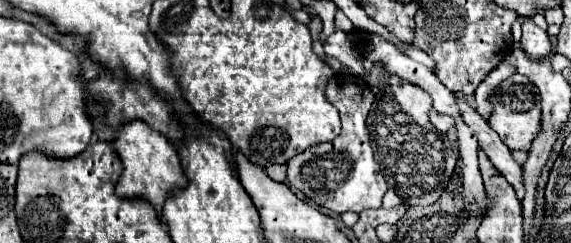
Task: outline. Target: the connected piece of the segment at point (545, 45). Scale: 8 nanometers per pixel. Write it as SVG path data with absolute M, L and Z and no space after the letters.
M527 17L527 19L523 21L521 29L523 29L521 47L523 47L525 51L529 51L529 55L533 55L533 57L551 55L551 41L549 41L547 31L543 31L541 27L537 27L531 17Z

